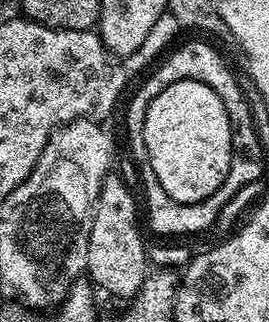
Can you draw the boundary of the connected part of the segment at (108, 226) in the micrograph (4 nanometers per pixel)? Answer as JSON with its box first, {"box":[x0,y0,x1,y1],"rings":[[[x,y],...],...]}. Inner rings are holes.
{"box":[86,175,150,297],"rings":[[[115,175],[105,177],[96,200],[94,223],[90,227],[86,273],[91,284],[112,297],[135,297],[150,272],[145,242],[146,237],[140,234],[140,225],[136,222],[136,201],[127,183]]]}

